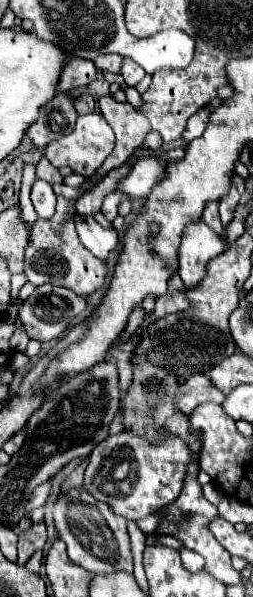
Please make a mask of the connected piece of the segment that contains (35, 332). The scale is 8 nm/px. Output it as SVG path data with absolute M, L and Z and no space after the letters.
M46 283L36 287L36 291L24 301L24 307L20 309L20 321L24 323L30 339L50 341L50 339L58 339L70 327L70 323L76 317L80 317L80 313L84 313L86 309L88 309L86 297L74 295L74 291L68 291L66 287Z

